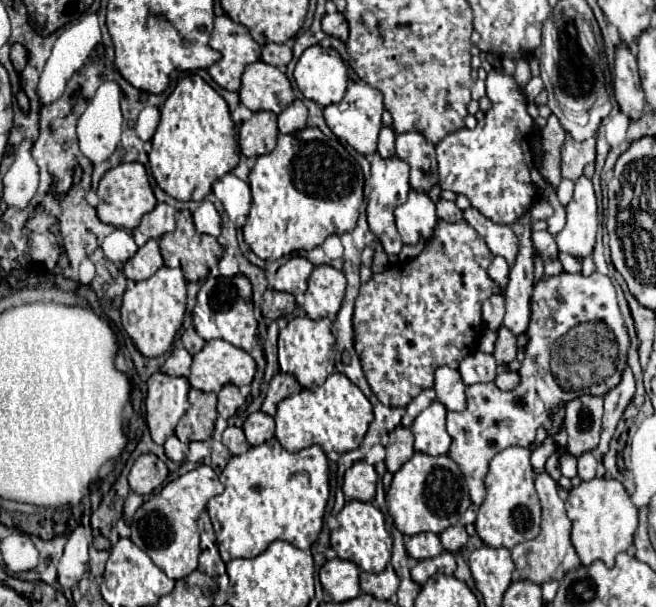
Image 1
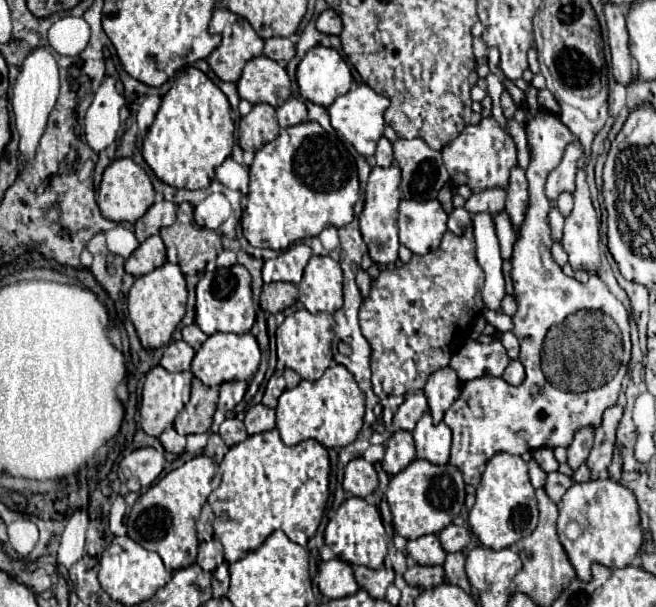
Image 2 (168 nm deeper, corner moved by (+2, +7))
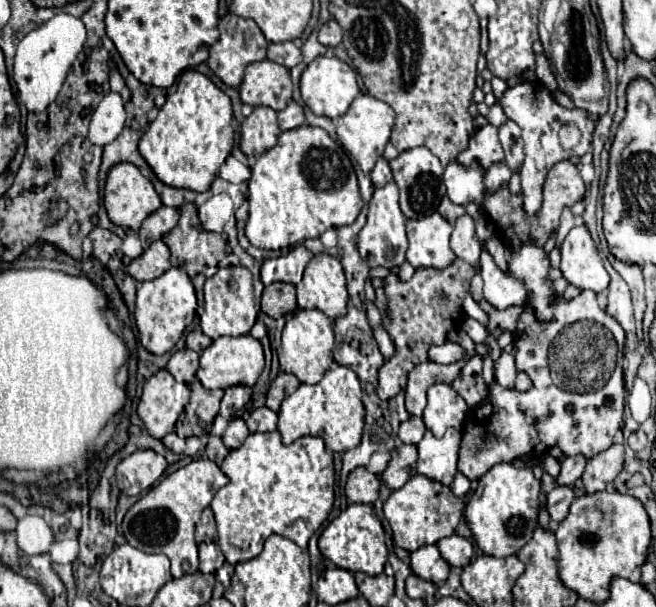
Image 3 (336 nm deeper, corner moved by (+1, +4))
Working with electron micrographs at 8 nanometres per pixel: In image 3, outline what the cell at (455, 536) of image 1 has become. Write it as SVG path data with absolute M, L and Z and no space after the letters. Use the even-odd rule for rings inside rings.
M456 533L440 539L438 549L440 549L442 557L448 561L448 565L454 565L454 567L464 567L466 563L470 563L470 559L474 555L472 543L466 537L460 537Z

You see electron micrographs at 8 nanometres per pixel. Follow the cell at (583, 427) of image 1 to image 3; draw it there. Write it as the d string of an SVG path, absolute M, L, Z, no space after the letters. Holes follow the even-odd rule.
M584 455L566 457L566 459L564 459L564 463L562 463L562 471L560 471L560 475L558 475L556 483L572 487L572 485L574 485L574 481L576 481L578 477L582 477L584 467L586 467L586 459L584 459Z

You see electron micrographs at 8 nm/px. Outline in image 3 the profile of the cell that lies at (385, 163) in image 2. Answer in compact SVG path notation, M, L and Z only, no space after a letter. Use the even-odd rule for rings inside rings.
M380 157L380 159L376 161L376 167L372 169L370 179L372 179L372 183L374 183L376 187L386 185L388 181L392 181L392 169L390 169L390 165L388 165L388 161L386 161L384 157Z

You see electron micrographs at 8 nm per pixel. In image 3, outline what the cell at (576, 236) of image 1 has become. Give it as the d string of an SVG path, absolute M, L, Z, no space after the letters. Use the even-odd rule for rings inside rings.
M574 225L566 235L560 251L560 269L568 283L576 285L578 289L590 289L598 295L606 291L610 277L602 259L598 257L598 249L586 225Z

